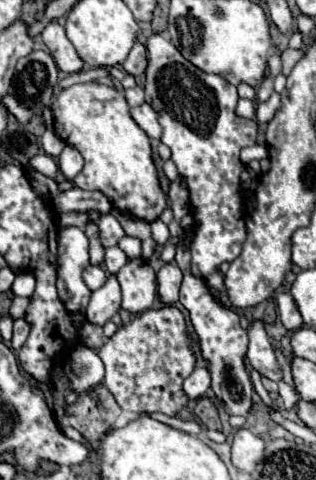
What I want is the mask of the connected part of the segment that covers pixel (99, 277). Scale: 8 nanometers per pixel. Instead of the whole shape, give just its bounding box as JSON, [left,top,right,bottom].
[83,266,107,290]

